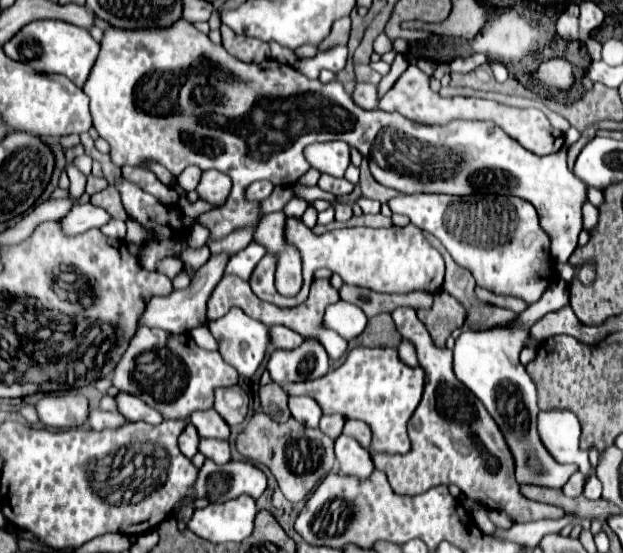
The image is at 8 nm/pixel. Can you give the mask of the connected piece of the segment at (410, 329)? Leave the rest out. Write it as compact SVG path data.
M396 308L392 312L398 332L408 338L418 352L422 370L426 372L424 396L416 412L408 422L408 436L412 448L408 454L388 454L372 452L372 462L378 470L384 470L394 492L402 496L418 496L434 486L456 484L466 498L480 502L490 510L504 510L514 523L534 522L534 520L558 520L564 514L562 508L532 502L520 496L520 488L514 480L514 460L504 442L502 432L482 402L456 380L452 372L452 352L448 348L436 348L424 324L418 320L412 308Z

